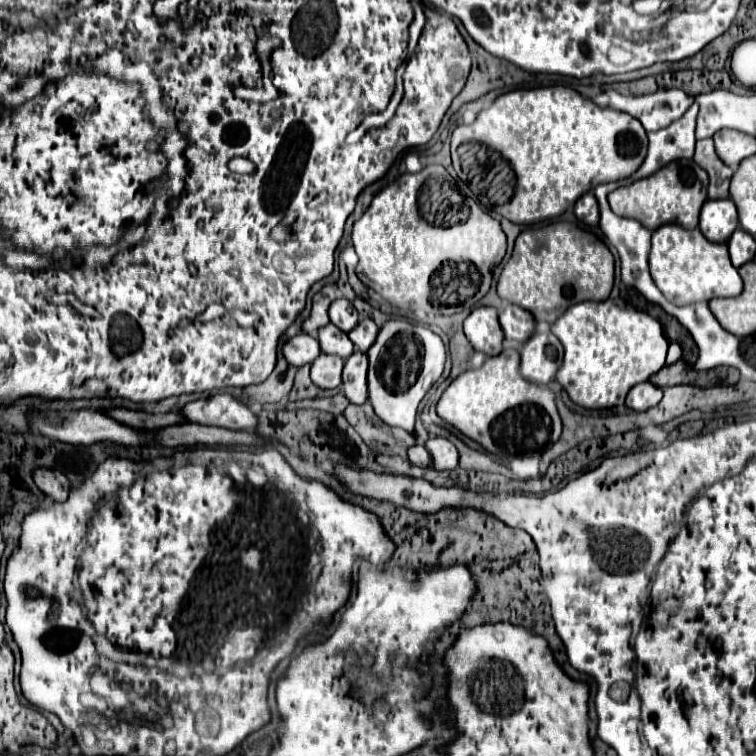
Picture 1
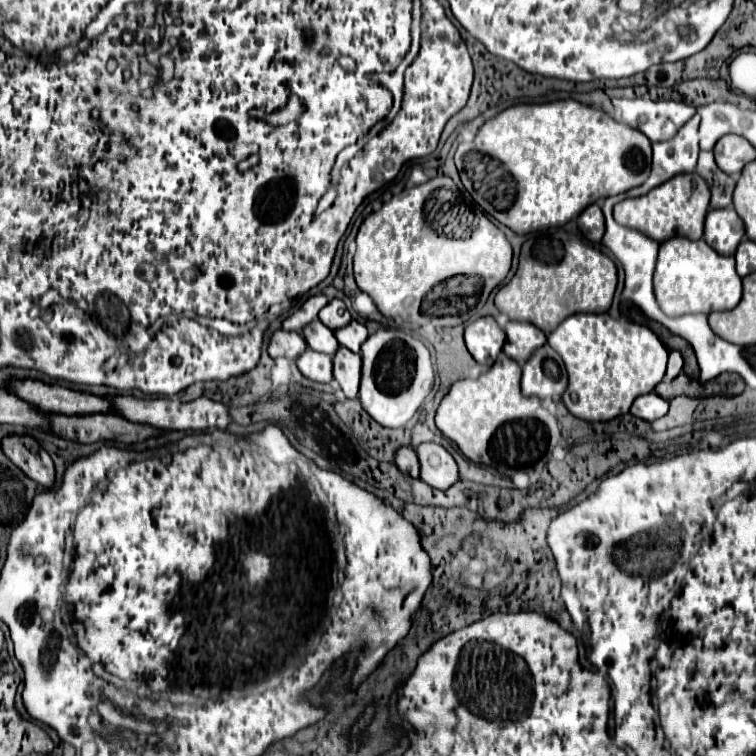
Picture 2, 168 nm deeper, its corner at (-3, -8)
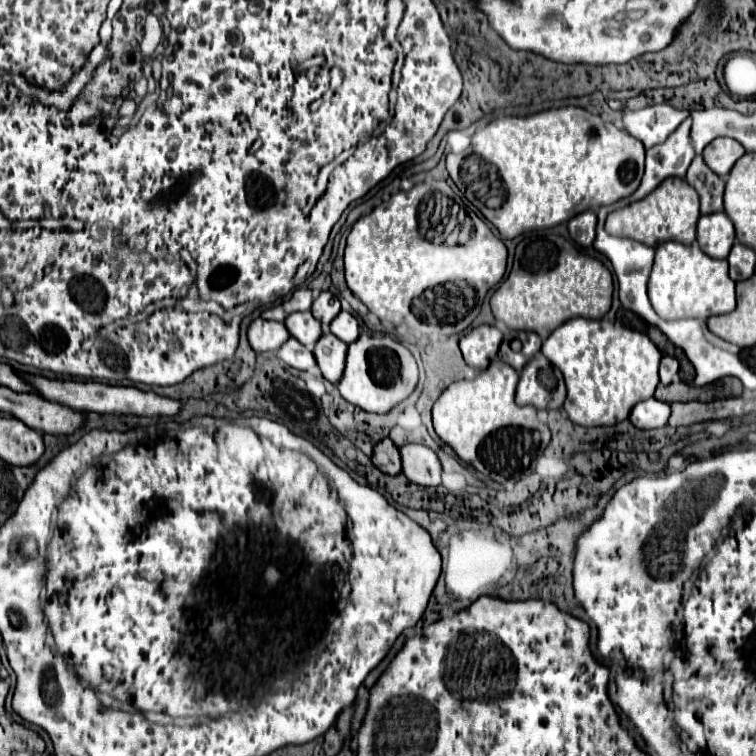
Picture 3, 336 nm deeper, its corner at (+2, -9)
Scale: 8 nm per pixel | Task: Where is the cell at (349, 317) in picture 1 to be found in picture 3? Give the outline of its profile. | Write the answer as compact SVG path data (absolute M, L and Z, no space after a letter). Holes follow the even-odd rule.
M324 291L324 293L320 293L320 297L318 297L318 299L314 299L312 315L322 323L324 331L328 329L330 321L332 321L338 313L340 313L340 301L338 301L332 293Z

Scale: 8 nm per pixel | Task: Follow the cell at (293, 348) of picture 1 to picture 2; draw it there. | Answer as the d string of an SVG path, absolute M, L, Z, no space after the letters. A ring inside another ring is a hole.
M275 330L269 338L269 346L267 352L271 358L277 356L285 356L289 360L295 360L297 354L303 354L303 350L307 348L303 336L299 332L287 332L287 330Z

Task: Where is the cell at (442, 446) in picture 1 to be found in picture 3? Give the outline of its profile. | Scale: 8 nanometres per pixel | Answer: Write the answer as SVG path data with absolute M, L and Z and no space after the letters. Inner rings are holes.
M420 443L400 447L402 455L402 473L418 485L436 487L442 483L442 463L438 455Z

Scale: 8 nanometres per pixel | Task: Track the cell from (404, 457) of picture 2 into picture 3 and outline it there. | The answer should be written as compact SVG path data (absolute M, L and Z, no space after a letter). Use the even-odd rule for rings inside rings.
M384 439L374 447L372 463L388 473L388 475L400 475L402 473L402 463L400 463L400 449L394 445L392 439Z

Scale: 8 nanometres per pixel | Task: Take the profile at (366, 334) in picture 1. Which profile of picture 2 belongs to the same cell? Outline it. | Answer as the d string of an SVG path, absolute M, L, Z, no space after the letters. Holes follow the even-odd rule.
M351 320L347 326L335 330L335 336L337 336L337 342L341 346L347 346L353 352L361 352L361 344L367 340L369 332L361 322Z

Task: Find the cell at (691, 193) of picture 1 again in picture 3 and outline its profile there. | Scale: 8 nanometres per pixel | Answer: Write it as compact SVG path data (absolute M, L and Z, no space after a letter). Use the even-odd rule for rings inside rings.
M668 177L650 195L634 201L622 209L616 209L606 219L606 231L616 237L628 237L650 247L658 247L664 241L680 241L690 245L696 239L696 223L700 215L698 193L686 179Z

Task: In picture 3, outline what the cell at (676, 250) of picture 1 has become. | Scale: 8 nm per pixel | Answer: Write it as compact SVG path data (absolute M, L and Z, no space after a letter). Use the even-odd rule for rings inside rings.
M666 241L666 243L656 247L656 259L654 259L654 267L652 267L650 281L648 281L648 297L650 297L654 311L664 321L680 321L684 317L694 317L696 321L700 321L702 333L704 333L704 325L706 325L708 317L730 313L736 307L734 281L728 275L728 263L724 259L708 257L706 253L702 253L698 243L684 245L684 243L678 243L678 241Z

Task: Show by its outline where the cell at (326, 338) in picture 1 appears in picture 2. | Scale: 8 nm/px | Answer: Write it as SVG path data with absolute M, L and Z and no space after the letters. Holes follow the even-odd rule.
M319 320L309 322L301 330L301 334L303 334L303 338L305 338L305 342L311 350L317 350L317 352L323 352L323 354L333 354L333 350L337 350L337 346L339 346L333 330L323 326Z

